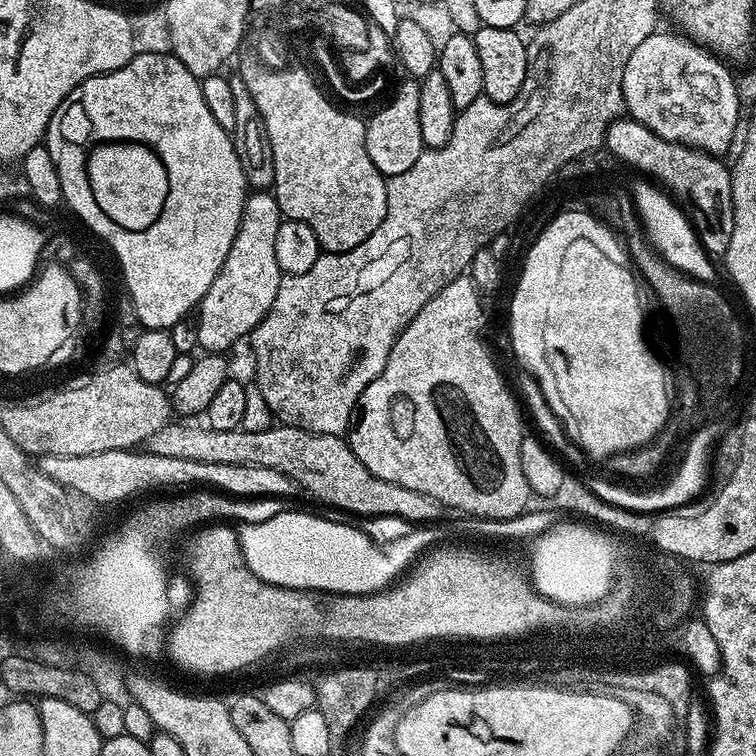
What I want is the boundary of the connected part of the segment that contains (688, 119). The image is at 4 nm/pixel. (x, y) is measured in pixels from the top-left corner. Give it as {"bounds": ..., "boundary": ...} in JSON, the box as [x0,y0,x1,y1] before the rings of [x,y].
{"bounds":[622,32,742,154],"boundary":[[[652,32],[650,38],[638,42],[634,54],[626,58],[626,70],[622,70],[622,94],[627,115],[662,138],[701,148],[704,152],[724,154],[732,139],[735,136],[737,139],[742,124],[737,77],[732,77],[728,69],[731,67],[721,57],[695,40],[672,32]]]}

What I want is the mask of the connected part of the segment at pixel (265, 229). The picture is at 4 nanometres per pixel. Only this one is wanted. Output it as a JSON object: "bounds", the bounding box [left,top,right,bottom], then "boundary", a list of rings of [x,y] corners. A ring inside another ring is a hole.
{"bounds":[195,190,282,354],"boundary":[[[256,190],[244,201],[242,218],[238,226],[238,234],[234,234],[234,246],[230,246],[230,254],[226,254],[226,262],[222,262],[222,270],[218,270],[218,278],[210,282],[210,290],[200,299],[198,313],[195,317],[198,330],[198,345],[205,353],[224,354],[240,339],[247,337],[259,326],[264,315],[272,309],[276,295],[280,289],[282,273],[278,266],[278,258],[274,255],[274,241],[281,222],[280,207],[275,195],[268,190]]]}

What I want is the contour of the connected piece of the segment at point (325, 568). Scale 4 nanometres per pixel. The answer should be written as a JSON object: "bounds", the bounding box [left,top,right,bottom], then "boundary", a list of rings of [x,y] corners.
{"bounds":[238,509,424,595],"boundary":[[[292,509],[276,514],[266,522],[243,524],[239,527],[238,535],[244,561],[264,581],[292,589],[314,589],[348,595],[368,595],[383,591],[424,552],[418,546],[418,528],[394,544],[394,559],[386,553],[389,551],[351,523],[340,524],[322,516]]]}

